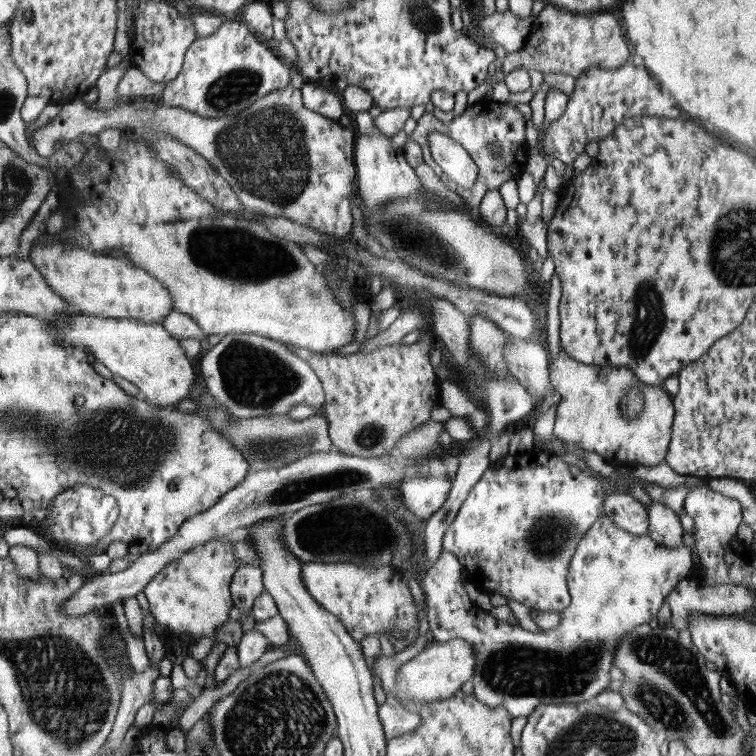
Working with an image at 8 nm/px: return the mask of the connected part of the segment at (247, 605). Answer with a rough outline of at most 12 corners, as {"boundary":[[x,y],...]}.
{"boundary":[[242,564],[231,580],[234,605],[252,610],[262,569]]}

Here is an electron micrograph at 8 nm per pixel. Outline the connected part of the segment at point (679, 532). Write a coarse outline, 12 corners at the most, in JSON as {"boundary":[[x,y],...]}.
{"boundary":[[648,506],[649,537],[668,548],[682,543],[678,514]]}

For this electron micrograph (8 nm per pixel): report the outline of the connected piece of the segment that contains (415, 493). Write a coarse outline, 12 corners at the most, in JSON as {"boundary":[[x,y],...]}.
{"boundary":[[448,476],[412,477],[400,493],[412,514],[428,520],[446,503]]}

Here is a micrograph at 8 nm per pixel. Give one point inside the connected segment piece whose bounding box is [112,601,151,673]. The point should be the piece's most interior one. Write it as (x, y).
(138, 660)

